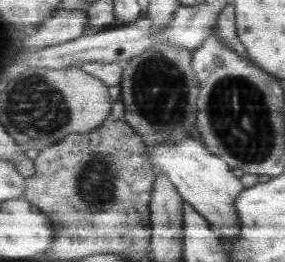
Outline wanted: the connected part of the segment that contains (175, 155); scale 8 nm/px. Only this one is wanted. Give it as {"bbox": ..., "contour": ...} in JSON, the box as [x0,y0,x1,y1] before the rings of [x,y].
{"bbox":[149,136,247,241],"contour":[[[193,136],[176,144],[169,142],[155,144],[151,147],[149,156],[156,171],[167,173],[172,178],[187,203],[194,205],[199,213],[208,217],[214,229],[218,233],[223,233],[221,236],[225,241],[237,241],[240,238],[243,229],[236,201],[247,187],[243,185],[241,178],[233,173],[233,167],[225,161],[225,158],[214,154],[203,140],[197,140]]]}

